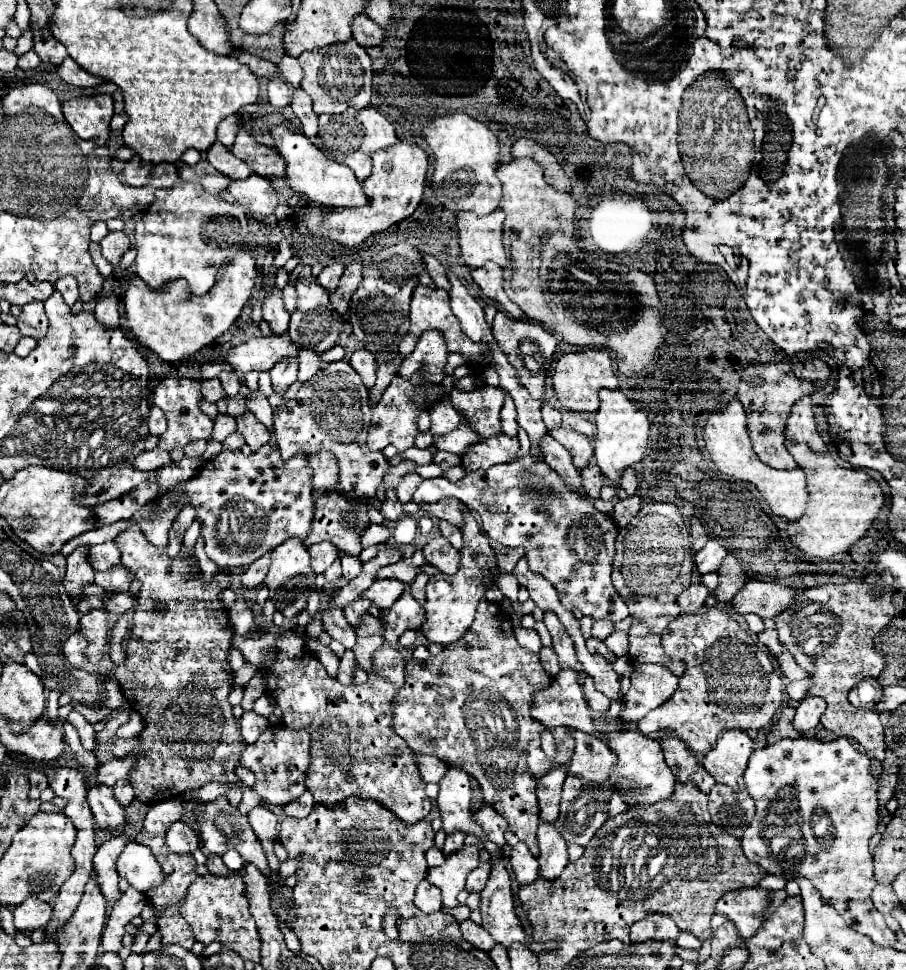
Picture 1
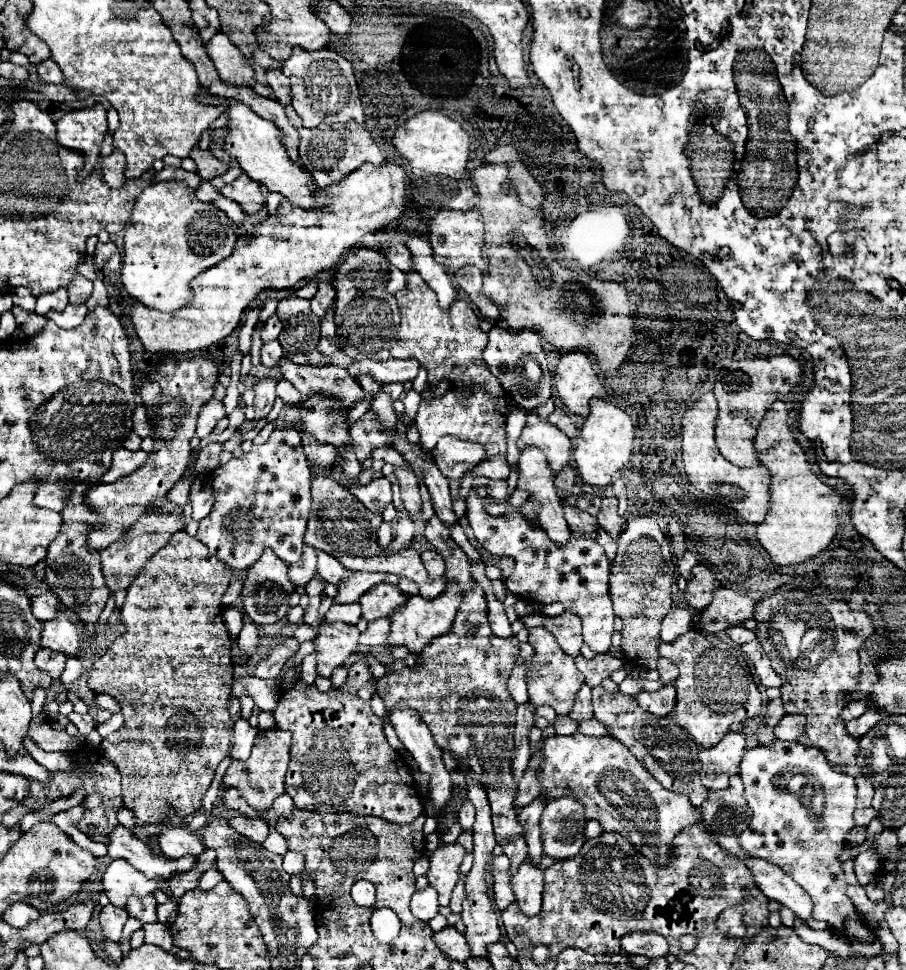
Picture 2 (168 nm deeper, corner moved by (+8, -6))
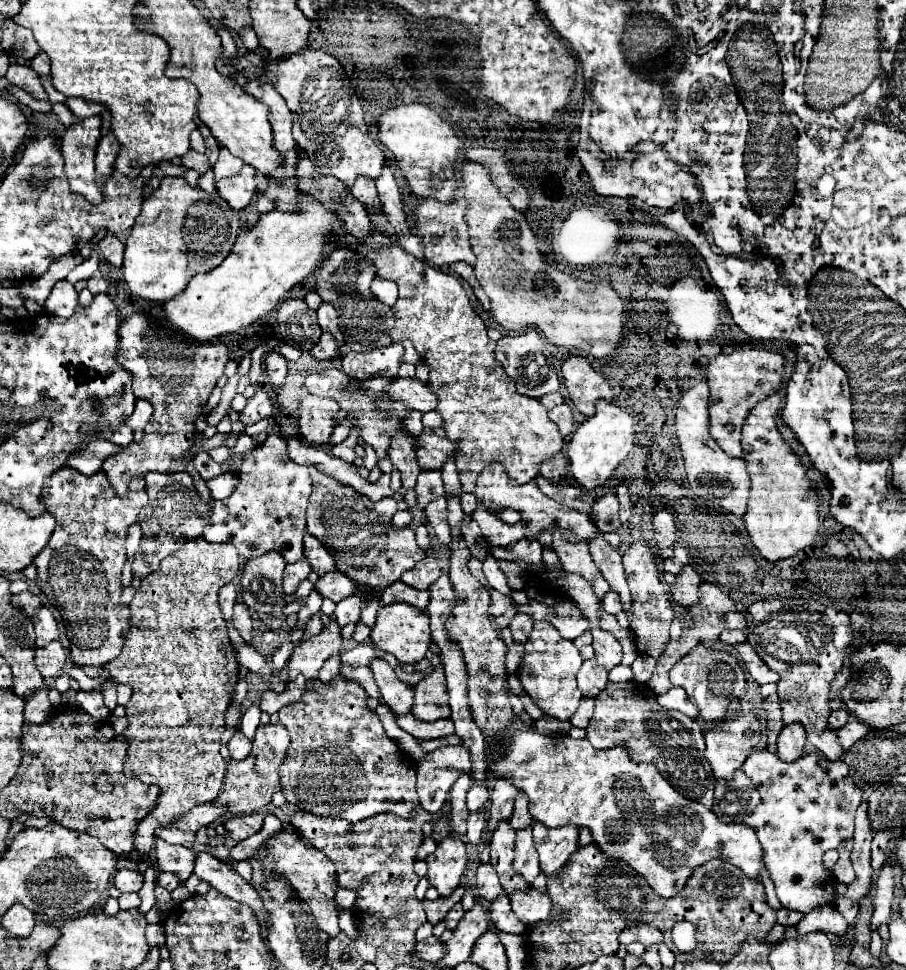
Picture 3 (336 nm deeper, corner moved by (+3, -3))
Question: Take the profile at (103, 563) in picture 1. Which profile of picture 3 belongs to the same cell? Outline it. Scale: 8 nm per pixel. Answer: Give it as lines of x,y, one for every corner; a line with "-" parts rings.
149,472
145,476
145,490
149,494
149,504
141,510
141,530
143,540
139,551
133,556
132,572
135,578
145,578
155,572
163,558
179,550
183,540
197,538
203,534
205,516
211,508
211,504
203,504
191,476
187,472
175,472
175,474
161,474
161,472

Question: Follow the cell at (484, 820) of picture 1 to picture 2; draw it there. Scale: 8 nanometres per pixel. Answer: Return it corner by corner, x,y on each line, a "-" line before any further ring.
464,799
460,805
460,811
458,811
458,823
462,825
462,829
472,829
474,817
476,817
476,811
474,811
470,799

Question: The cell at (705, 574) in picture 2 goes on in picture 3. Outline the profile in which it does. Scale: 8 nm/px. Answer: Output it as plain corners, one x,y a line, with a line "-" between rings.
685,566
679,576
677,576
677,586
671,590
675,602
679,602
681,606
691,606
693,602
697,602
701,598
701,588
703,578
699,572
695,572
693,566

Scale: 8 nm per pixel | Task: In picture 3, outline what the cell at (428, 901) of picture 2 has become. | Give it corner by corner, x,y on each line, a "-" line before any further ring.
439,898
435,902
429,902
429,900
423,900
423,908
427,912
427,920
431,924
437,924
439,920
443,920
443,916
449,912
451,908
451,898

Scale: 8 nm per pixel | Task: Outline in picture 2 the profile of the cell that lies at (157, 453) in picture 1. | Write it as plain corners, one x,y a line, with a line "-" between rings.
116,449
112,455
112,465
110,469
102,475
102,483
114,483
116,479
136,471
140,465
144,465
144,461
148,459
146,451
128,451
128,449

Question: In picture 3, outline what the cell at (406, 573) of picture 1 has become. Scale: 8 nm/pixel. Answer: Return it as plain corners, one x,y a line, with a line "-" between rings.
335,570
335,572
329,572
325,576
319,578
319,582
315,584
315,588
319,590
321,596
327,596
331,598
333,602
339,602
347,596
353,596
359,592
359,582
351,580
347,574

